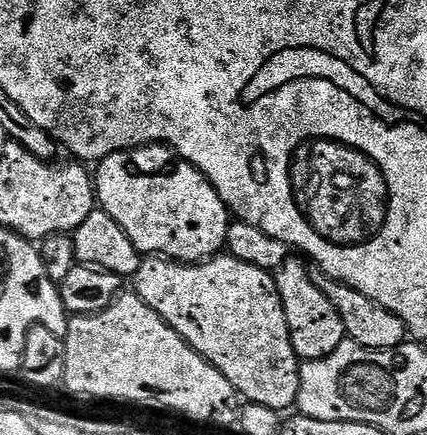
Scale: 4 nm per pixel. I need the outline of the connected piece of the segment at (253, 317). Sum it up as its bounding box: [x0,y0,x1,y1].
[132,255,300,411]

